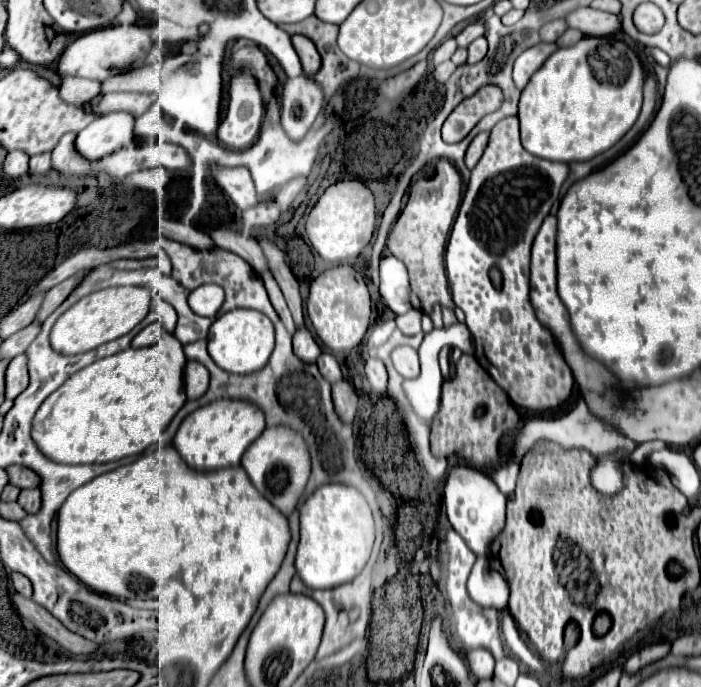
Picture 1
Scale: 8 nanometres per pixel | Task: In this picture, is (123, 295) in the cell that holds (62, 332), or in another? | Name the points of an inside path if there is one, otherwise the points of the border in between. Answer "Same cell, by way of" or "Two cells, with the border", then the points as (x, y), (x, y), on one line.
Same cell, by way of (67, 332)

